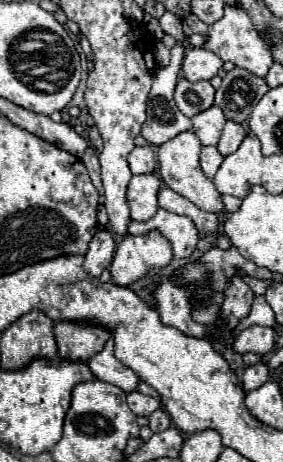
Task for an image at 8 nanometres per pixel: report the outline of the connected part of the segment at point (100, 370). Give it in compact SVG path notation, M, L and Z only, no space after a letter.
M112 340L106 342L104 350L98 352L94 358L90 358L88 368L94 374L94 378L98 378L102 382L108 382L108 384L114 384L128 394L128 392L136 390L136 384L140 380L130 368L126 368L120 360L116 360L116 356L112 354L112 346L114 346Z

